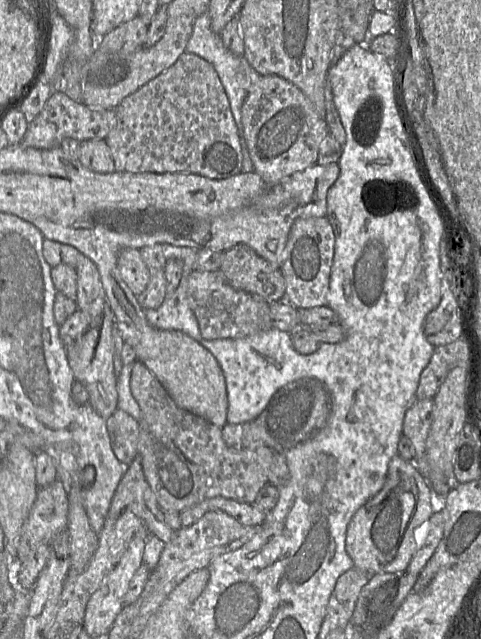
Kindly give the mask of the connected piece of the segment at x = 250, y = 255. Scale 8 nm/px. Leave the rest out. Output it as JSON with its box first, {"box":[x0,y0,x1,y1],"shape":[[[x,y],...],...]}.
{"box":[219,245,285,303],"shape":[[[235,245],[224,251],[219,271],[235,289],[260,296],[268,303],[283,301],[285,281],[280,269],[247,245]]]}

